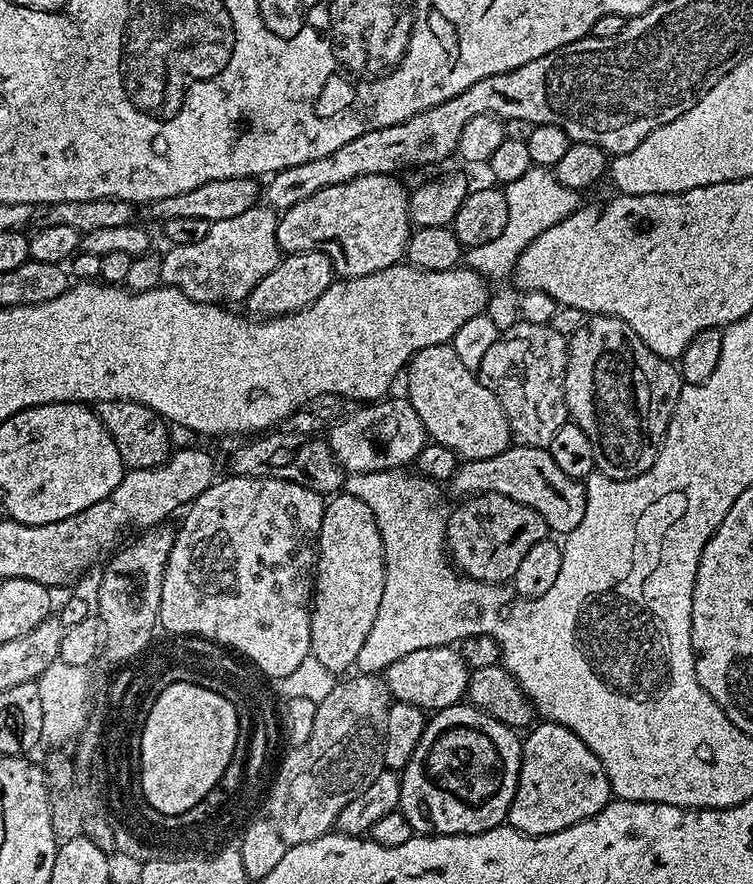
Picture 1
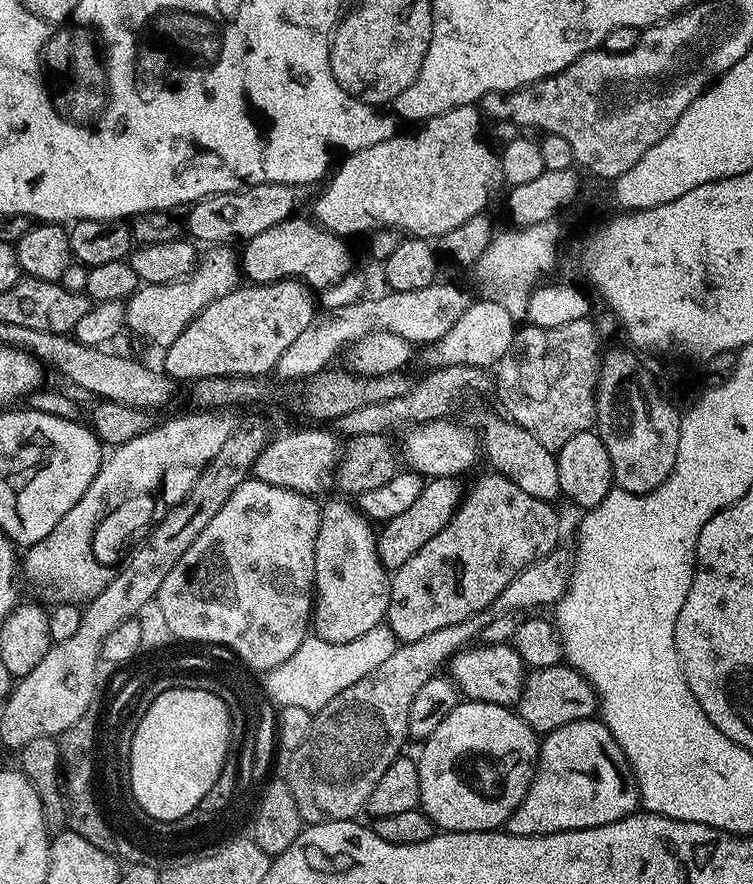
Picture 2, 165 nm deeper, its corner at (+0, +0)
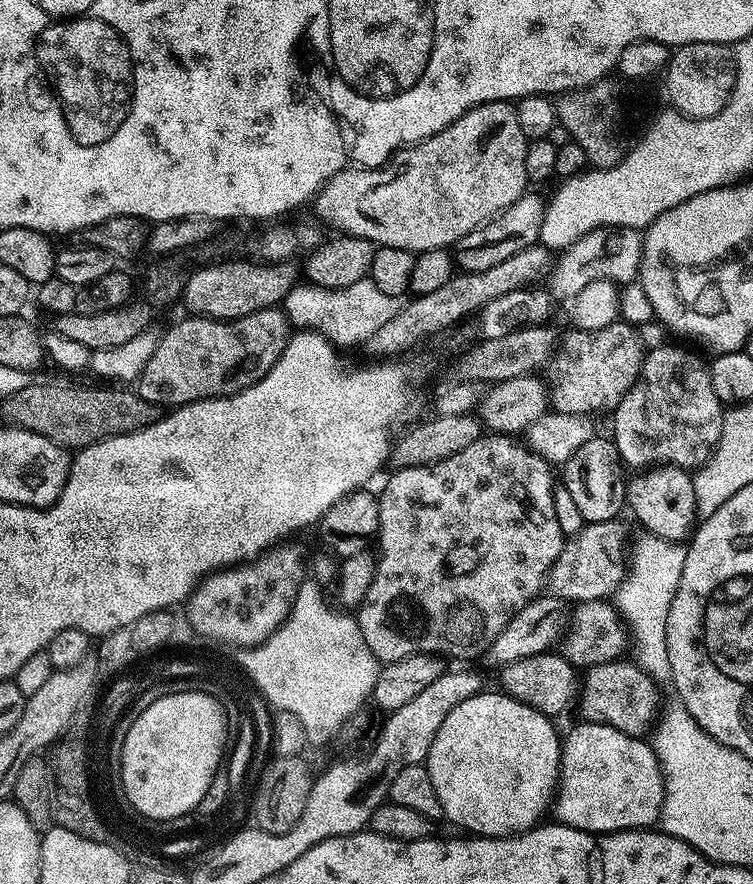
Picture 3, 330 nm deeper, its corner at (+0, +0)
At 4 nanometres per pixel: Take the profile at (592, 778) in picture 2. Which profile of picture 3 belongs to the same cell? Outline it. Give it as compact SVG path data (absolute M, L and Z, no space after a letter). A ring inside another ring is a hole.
M577 722L572 729L562 736L560 745L560 779L556 786L556 795L554 797L554 812L556 808L555 819L559 823L577 828L583 832L625 832L631 828L652 828L659 821L662 802L664 801L664 775L660 773L660 763L656 758L656 752L653 751L651 743L647 739L637 738L630 734L624 734L621 730L615 729L614 726L604 724L591 724L587 722Z

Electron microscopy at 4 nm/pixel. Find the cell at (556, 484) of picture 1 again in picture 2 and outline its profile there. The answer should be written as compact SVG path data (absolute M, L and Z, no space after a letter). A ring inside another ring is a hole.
M434 476L425 483L422 494L418 494L417 500L407 508L402 514L398 514L398 518L390 518L383 521L379 525L376 532L376 549L378 550L378 558L384 568L387 570L395 570L402 567L410 558L414 558L414 554L418 554L418 550L422 548L434 536L438 534L438 530L442 530L446 524L456 513L460 507L461 499L466 491L465 485L460 485L461 481L454 476Z

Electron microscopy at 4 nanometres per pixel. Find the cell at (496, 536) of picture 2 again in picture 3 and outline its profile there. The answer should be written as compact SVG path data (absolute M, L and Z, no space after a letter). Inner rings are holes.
M482 434L471 446L466 446L466 450L458 450L454 458L446 458L442 462L428 466L397 469L385 482L384 493L379 493L378 496L380 552L378 551L376 561L376 573L374 582L370 582L370 590L366 590L366 598L360 603L358 609L358 615L360 615L358 623L362 630L362 638L366 638L366 646L370 646L376 659L385 665L420 653L435 653L444 658L457 656L460 660L472 660L475 656L476 659L483 657L490 642L494 642L494 638L498 638L498 634L506 630L506 622L510 622L523 607L541 595L548 571L562 553L566 537L558 526L557 515L554 514L553 469L548 461L534 454L531 448L515 444L514 441L516 440L511 435Z

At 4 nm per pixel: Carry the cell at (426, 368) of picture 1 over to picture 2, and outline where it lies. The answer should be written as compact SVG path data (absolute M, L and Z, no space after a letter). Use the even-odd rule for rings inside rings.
M488 416L478 427L478 436L482 441L482 452L488 455L499 475L510 478L520 490L530 494L531 497L553 503L561 495L558 482L558 468L555 453L546 450L542 442L524 427L513 424L511 420L500 416Z

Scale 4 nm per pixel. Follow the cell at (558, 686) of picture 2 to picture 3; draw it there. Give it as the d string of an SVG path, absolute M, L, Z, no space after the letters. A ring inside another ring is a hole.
M617 659L612 662L594 665L585 671L584 694L579 697L580 714L583 721L591 724L614 726L624 734L641 737L644 730L651 727L658 714L657 683L639 665L631 661Z

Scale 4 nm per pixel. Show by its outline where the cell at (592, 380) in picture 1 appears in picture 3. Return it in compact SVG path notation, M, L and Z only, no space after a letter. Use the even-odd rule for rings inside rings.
M672 464L652 466L633 476L636 477L633 480L631 477L626 484L626 508L636 515L637 522L644 527L641 529L663 540L687 541L698 520L692 476Z

